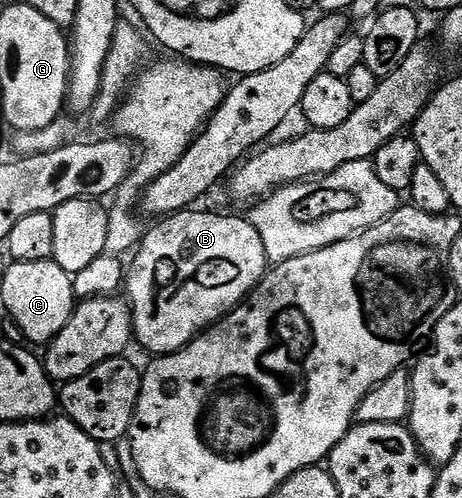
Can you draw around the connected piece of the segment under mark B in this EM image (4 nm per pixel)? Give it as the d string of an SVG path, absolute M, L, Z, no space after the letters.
M188 209L176 211L174 215L164 218L155 228L148 230L143 236L141 246L134 252L135 260L129 263L129 270L125 275L125 295L129 300L131 308L131 321L133 324L133 335L147 351L152 351L152 356L171 355L174 351L179 351L186 347L192 339L196 338L204 329L216 324L229 311L235 310L248 295L254 291L259 280L267 274L269 270L269 260L265 253L265 245L261 245L261 233L251 223L250 218L238 219L235 215L214 215L211 211L199 211L200 209Z

